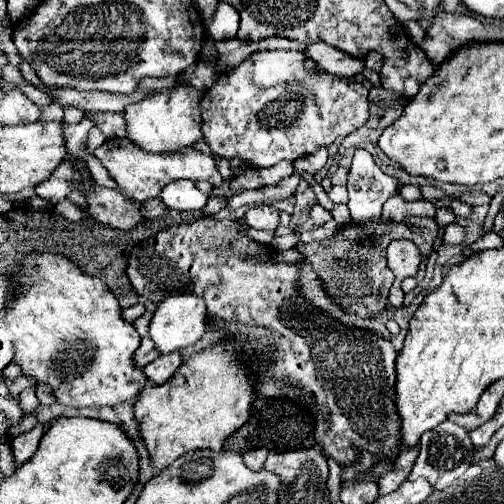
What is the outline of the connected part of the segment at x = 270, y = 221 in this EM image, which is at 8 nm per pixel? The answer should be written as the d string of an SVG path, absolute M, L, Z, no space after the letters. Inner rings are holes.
M260 204L260 206L252 206L246 212L244 220L248 226L258 228L258 230L274 230L278 226L278 216L280 216L280 212L274 206Z

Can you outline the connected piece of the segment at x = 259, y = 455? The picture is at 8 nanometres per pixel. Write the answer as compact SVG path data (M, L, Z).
M254 448L254 450L248 450L242 454L244 456L244 462L248 468L254 468L254 470L260 470L264 466L264 460L268 456L268 450L266 448Z

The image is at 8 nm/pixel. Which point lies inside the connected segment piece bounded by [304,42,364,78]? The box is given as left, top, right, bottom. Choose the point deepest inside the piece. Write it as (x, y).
(326, 57)

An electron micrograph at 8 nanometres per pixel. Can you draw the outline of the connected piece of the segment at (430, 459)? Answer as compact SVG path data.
M446 420L444 424L436 426L432 432L426 432L420 440L420 454L414 462L414 468L408 476L408 480L416 480L416 478L426 478L430 482L430 486L434 490L444 490L446 486L452 484L452 480L460 478L470 462L472 462L472 442L470 442L470 436L464 428L460 428L458 424Z

